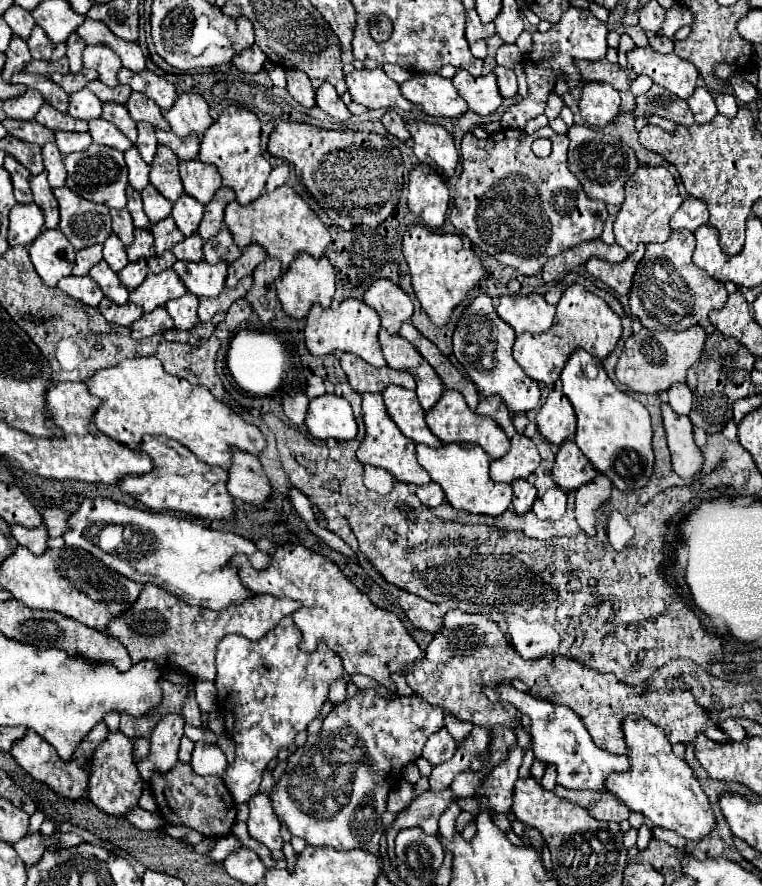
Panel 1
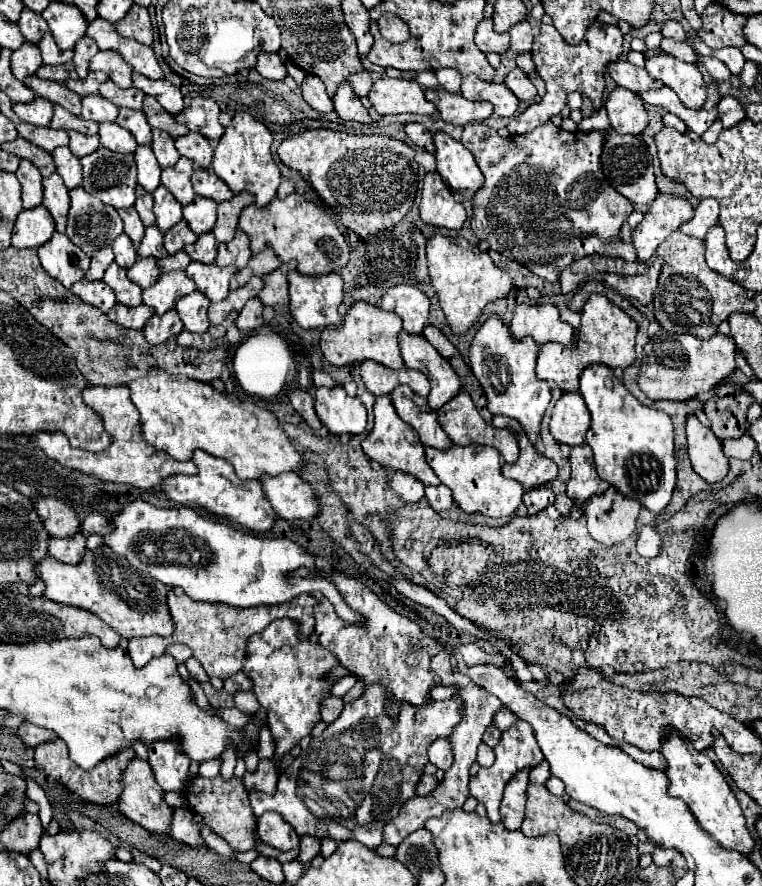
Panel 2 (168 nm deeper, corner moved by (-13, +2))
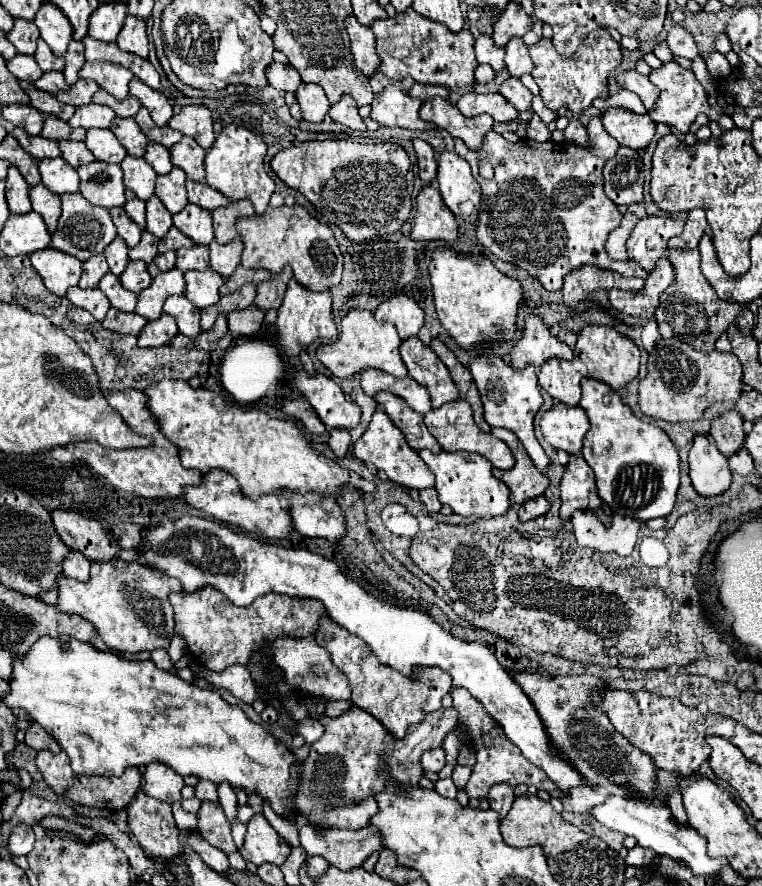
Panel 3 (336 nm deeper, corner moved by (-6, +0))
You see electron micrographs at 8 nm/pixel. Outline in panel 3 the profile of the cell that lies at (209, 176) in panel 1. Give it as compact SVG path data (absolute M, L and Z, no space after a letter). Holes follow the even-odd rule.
M187 180L187 192L189 192L189 202L207 208L207 210L215 210L221 208L225 204L229 204L229 200L225 196L221 196L221 192L217 192L215 188L209 188L207 182L193 182Z

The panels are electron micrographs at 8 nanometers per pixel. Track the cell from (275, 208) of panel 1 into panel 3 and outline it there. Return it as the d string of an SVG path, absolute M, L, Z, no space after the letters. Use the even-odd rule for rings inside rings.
M279 206L279 208L267 208L261 216L249 216L241 218L235 224L245 250L241 256L241 264L245 268L265 268L269 272L281 272L285 264L293 268L295 280L317 292L317 290L329 290L331 286L341 282L341 270L343 270L343 254L337 246L337 240L327 224L321 224L315 220L303 206Z

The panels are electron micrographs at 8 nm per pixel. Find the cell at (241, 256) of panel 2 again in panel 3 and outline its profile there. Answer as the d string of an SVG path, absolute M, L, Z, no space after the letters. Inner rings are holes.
M239 236L233 242L227 242L227 244L219 244L219 242L213 240L209 244L209 250L211 250L211 254L209 254L211 268L215 272L219 272L223 278L229 278L241 262L243 242L241 242Z

